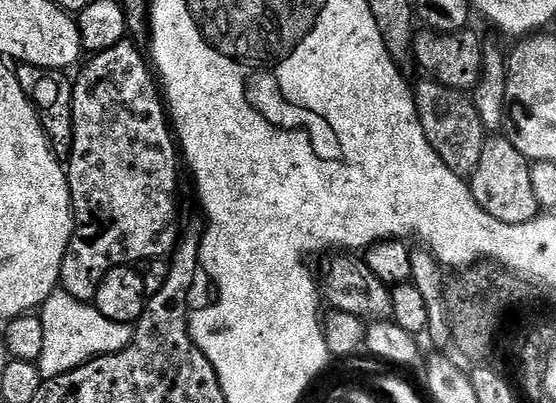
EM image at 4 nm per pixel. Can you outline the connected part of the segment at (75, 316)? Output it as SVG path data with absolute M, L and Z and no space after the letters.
M61 291L54 292L44 301L38 310L38 316L42 325L42 349L38 360L39 374L41 378L51 379L60 377L63 373L69 373L79 365L91 361L93 357L105 357L107 353L117 353L127 348L133 342L134 329L131 324L111 322L93 308L91 304L76 300L71 294Z

